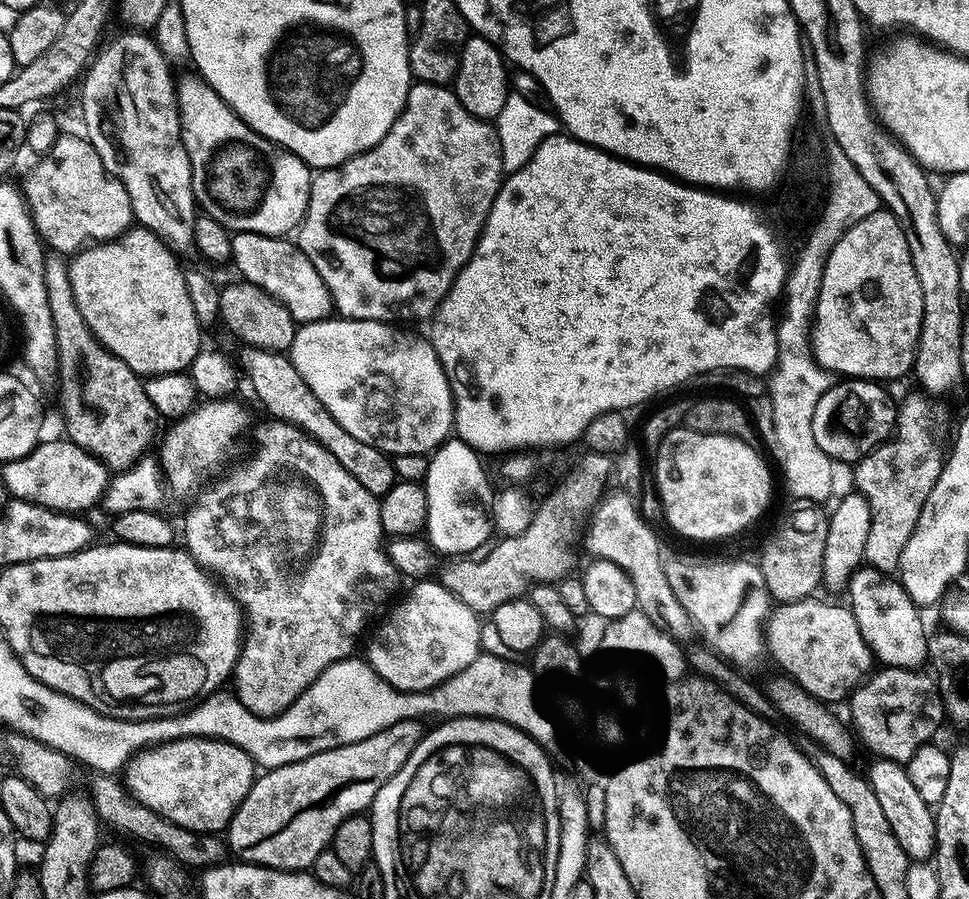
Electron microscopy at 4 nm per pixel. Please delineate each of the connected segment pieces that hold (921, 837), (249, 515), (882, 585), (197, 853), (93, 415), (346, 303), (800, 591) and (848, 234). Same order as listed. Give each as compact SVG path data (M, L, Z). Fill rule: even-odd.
M879 758L871 762L873 764L866 769L866 775L874 794L878 794L878 802L886 814L886 819L890 821L890 830L894 830L894 838L898 838L898 846L906 850L909 861L931 861L936 850L936 817L933 809L926 802L922 802L918 790L914 790L905 765Z
M273 418L265 421L265 424L260 424L256 428L256 449L253 450L252 457L245 464L238 465L233 472L226 473L221 480L214 481L209 488L201 487L195 493L196 501L189 506L188 513L184 516L182 540L184 536L186 551L195 558L205 572L219 581L223 591L242 609L246 627L242 632L240 656L236 660L234 669L234 681L236 680L234 695L242 702L242 706L246 706L246 710L250 710L255 716L267 718L286 711L320 677L322 670L326 670L334 662L349 659L355 653L352 651L356 648L356 639L363 634L368 619L395 594L396 587L399 586L400 580L402 581L402 573L388 556L379 499L370 494L370 490L366 490L366 486L362 486L362 482L358 482L358 478L354 478L354 474L350 474L350 470L346 470L346 466L342 466L342 462L338 462L338 458L334 458L334 454L326 446L319 444L311 434L297 424L288 424L285 420ZM332 488L336 500L340 500L340 506L336 504L336 508L330 506L328 502L332 496Z
M864 566L852 576L846 596L852 599L850 607L858 622L858 630L862 630L864 643L881 665L916 670L921 667L923 660L925 663L929 659L929 633L924 632L921 609L910 598L910 594L906 594L899 579L887 572L878 572L871 566Z
M100 774L95 778L97 780L92 784L90 799L101 825L108 827L109 824L116 832L125 832L126 835L133 836L136 840L145 840L146 843L156 847L153 849L171 856L173 860L177 860L189 869L207 870L225 859L226 844L219 835L191 832L182 826L163 820L157 812L152 812L141 804L137 804L125 785L115 775Z
M60 254L44 258L46 298L50 298L50 318L54 318L54 338L58 346L58 381L60 380L60 408L64 411L62 424L67 439L85 448L94 459L113 473L125 472L149 455L148 447L157 443L161 435L162 418L154 410L154 402L146 398L144 380L126 362L96 341L86 326L86 318L74 302L70 290L68 265Z
M413 83L404 109L382 142L336 168L321 168L313 175L310 202L298 229L300 249L322 274L341 317L427 321L436 315L436 307L472 256L504 175L495 127L470 114L451 87Z
M812 502L796 507L800 508L785 518L784 525L765 542L758 557L768 595L781 604L809 599L815 593L812 591L822 584L822 554L826 554L829 513Z
M887 210L872 212L869 216L853 219L849 228L844 231L842 238L830 250L830 258L826 258L826 266L822 274L822 286L818 290L818 302L816 303L816 314L812 322L812 348L816 360L827 369L828 372L840 378L855 378L857 380L875 380L877 382L889 382L896 380L913 371L916 363L916 347L922 330L922 286L918 282L918 270L910 258L910 246L906 242L906 234L894 218L894 214Z

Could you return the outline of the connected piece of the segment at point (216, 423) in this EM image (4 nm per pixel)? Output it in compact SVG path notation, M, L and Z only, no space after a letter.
M212 398L202 404L193 407L187 416L175 421L169 427L172 429L163 433L158 444L158 464L163 479L167 487L172 487L176 492L191 493L197 487L196 479L227 454L234 438L248 424L248 412L236 398Z

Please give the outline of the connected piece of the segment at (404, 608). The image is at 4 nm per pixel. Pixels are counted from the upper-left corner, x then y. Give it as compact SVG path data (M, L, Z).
M435 579L411 585L408 597L389 614L368 644L368 665L397 692L426 692L466 670L481 655L481 617Z

